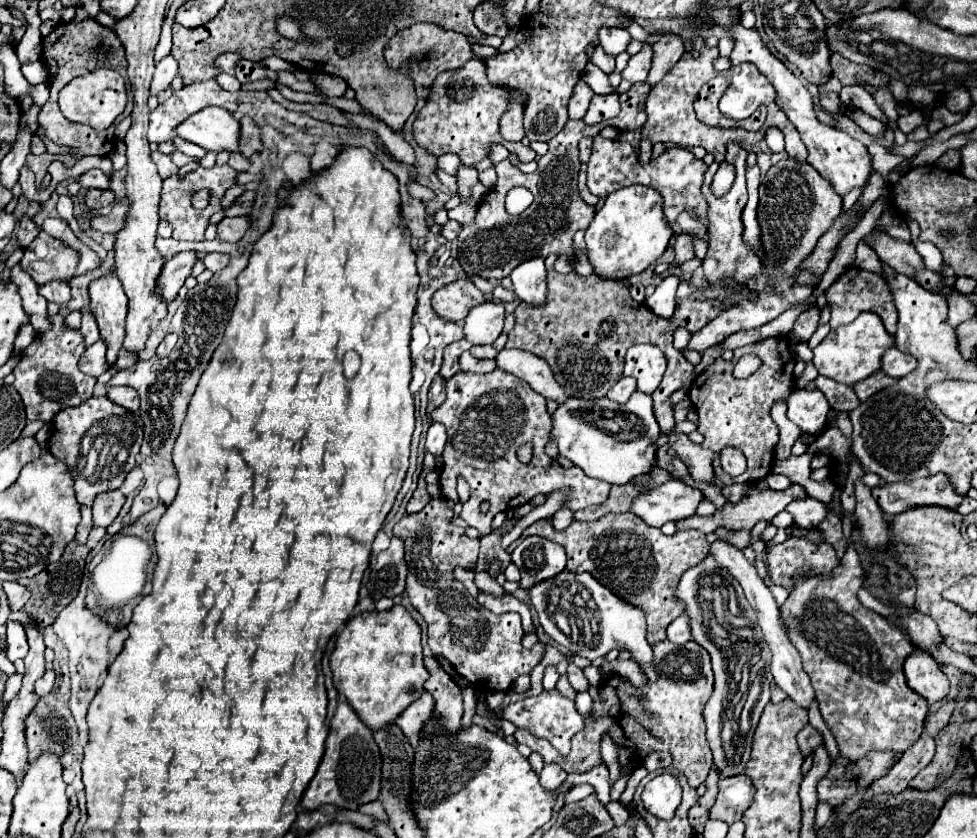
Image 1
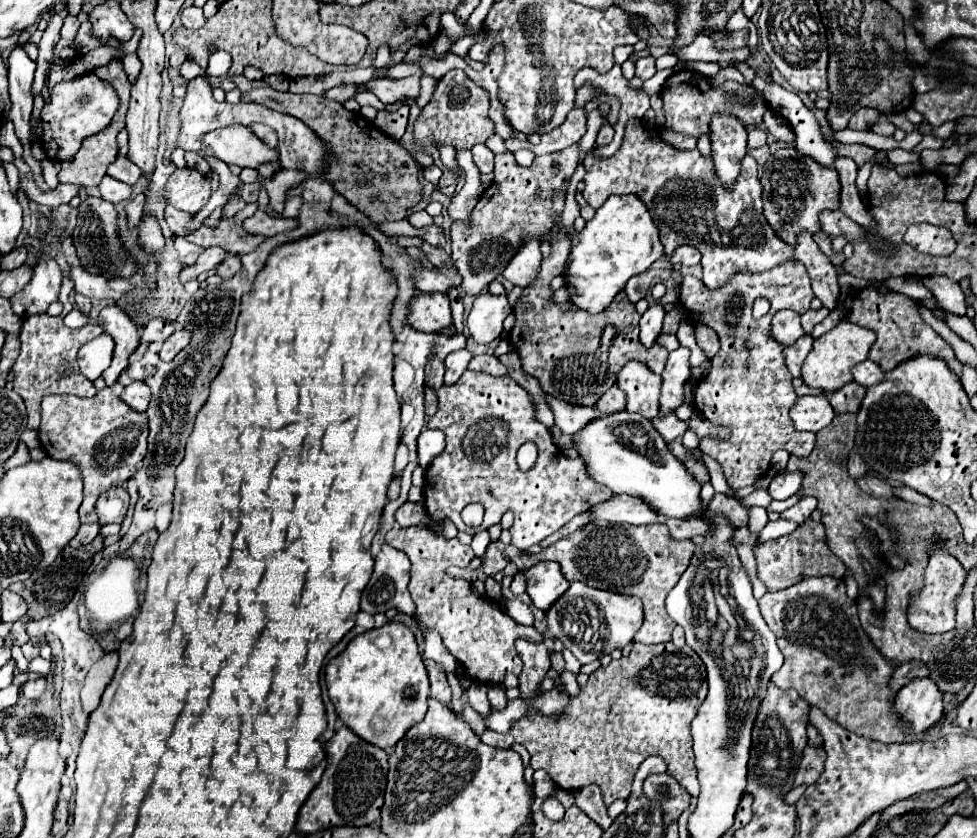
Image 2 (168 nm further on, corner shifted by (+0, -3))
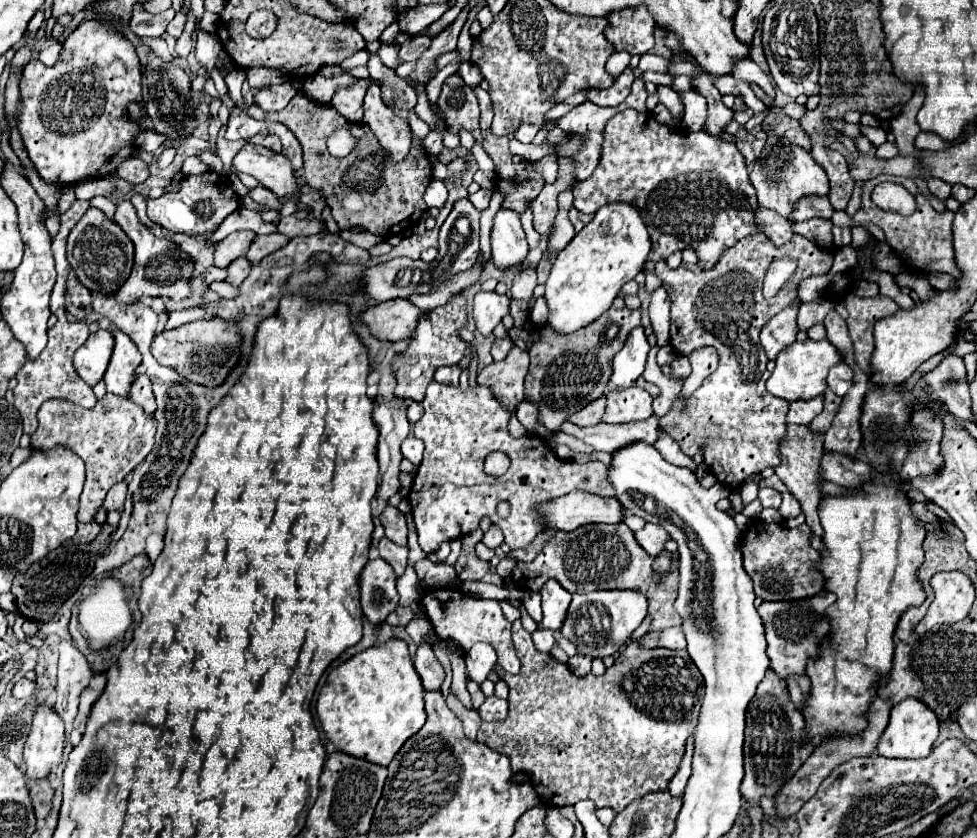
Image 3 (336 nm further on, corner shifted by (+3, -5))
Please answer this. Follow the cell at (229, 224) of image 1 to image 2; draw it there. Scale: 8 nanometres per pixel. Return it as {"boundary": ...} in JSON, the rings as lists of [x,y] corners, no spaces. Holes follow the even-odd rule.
{"boundary":[[[259,209],[259,211],[255,211],[255,215],[251,215],[249,219],[243,221],[243,227],[245,227],[245,231],[253,231],[253,235],[271,237],[271,235],[283,233],[285,229],[295,227],[295,221],[285,219],[285,217],[269,217],[265,211]]]}

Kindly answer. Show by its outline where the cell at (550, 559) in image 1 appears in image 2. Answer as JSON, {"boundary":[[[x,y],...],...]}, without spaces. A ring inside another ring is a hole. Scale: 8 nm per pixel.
{"boundary":[[[535,563],[533,567],[523,571],[527,579],[527,595],[533,605],[541,611],[547,611],[557,597],[561,597],[569,589],[569,581],[561,575],[561,567],[557,563]]]}

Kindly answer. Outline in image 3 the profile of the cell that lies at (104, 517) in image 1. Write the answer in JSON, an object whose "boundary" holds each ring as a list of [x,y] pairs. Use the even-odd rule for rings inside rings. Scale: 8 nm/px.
{"boundary":[[[120,481],[118,485],[114,485],[108,495],[106,495],[106,501],[104,501],[104,507],[106,509],[118,509],[122,511],[124,507],[124,497],[126,497],[126,481]]]}

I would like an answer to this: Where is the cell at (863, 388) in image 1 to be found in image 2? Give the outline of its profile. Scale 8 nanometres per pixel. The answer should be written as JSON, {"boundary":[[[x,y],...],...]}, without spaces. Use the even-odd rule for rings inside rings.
{"boundary":[[[847,383],[845,387],[841,387],[833,395],[829,395],[829,401],[837,413],[857,413],[859,405],[865,397],[865,391],[867,389],[861,387],[859,383]]]}

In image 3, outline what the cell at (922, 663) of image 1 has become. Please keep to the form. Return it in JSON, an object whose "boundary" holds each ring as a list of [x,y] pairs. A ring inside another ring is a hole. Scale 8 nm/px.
{"boundary":[[[914,699],[902,701],[902,705],[892,707],[890,713],[890,723],[884,729],[876,753],[882,757],[898,757],[898,759],[918,759],[918,757],[928,757],[932,751],[932,745],[938,737],[938,717],[922,703]]]}

